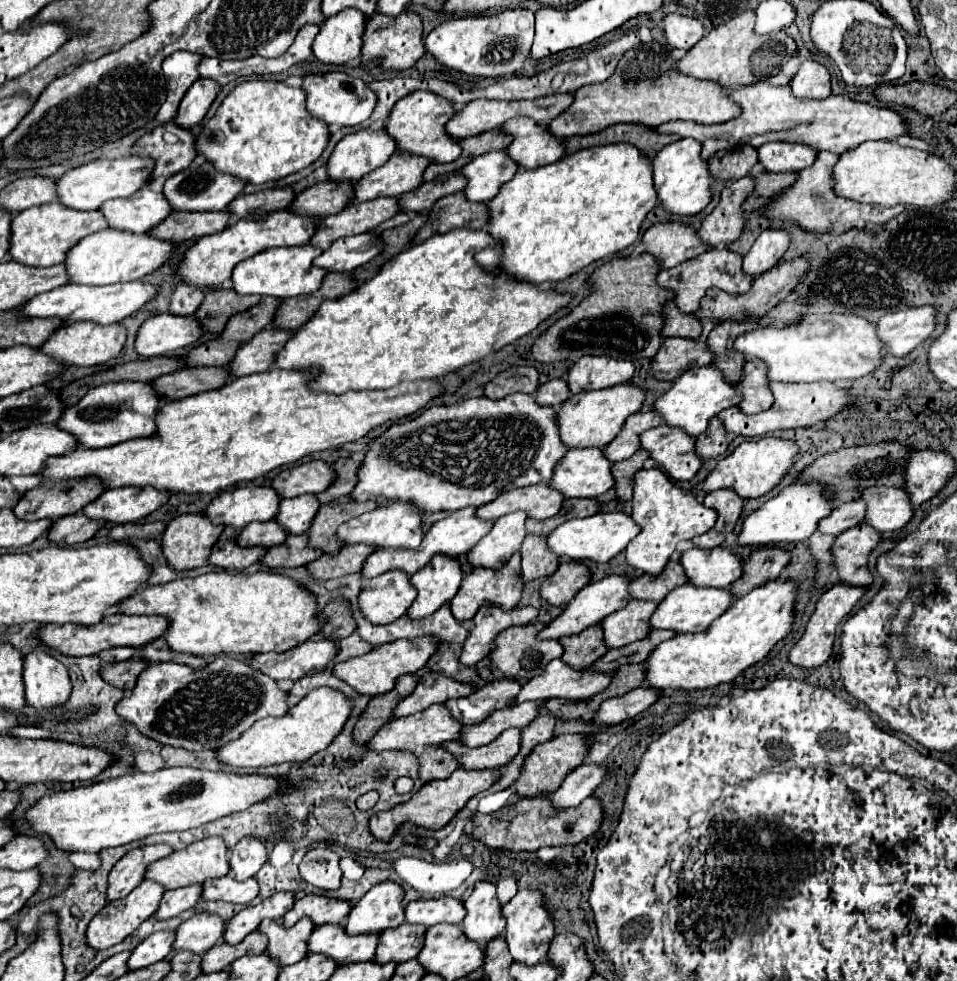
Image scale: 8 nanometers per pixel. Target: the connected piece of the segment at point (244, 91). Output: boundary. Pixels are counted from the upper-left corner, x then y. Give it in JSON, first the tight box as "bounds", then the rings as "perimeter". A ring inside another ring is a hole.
{"bounds":[196,80,330,186],"perimeter":[[[250,80],[238,84],[196,134],[196,152],[218,172],[256,186],[310,166],[326,148],[330,132],[322,120],[314,120],[306,112],[304,96],[300,88],[290,88],[282,82]]]}

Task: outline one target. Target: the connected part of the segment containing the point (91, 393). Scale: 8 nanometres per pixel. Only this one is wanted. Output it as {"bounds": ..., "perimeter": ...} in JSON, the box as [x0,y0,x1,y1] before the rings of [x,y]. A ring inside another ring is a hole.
{"bounds":[56,382,160,448],"perimeter":[[[110,382],[110,384],[102,384],[102,386],[88,390],[86,396],[78,404],[68,406],[62,412],[62,416],[56,424],[60,430],[72,434],[78,440],[78,446],[82,446],[82,448],[106,448],[106,446],[114,446],[118,442],[130,440],[130,438],[152,436],[156,432],[154,412],[160,406],[158,402],[160,402],[160,398],[154,394],[154,390],[150,388],[148,382]]]}

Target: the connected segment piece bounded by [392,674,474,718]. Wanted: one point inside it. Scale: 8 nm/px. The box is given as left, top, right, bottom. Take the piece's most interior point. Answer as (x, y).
(432, 688)

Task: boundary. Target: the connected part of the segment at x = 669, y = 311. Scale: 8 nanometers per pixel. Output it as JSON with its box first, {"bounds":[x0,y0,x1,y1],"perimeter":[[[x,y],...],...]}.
{"bounds":[662,300,702,338],"perimeter":[[[668,300],[664,306],[664,324],[662,324],[662,336],[680,336],[680,338],[698,338],[702,332],[700,320],[696,320],[692,314],[678,312],[674,308],[674,302]]]}

